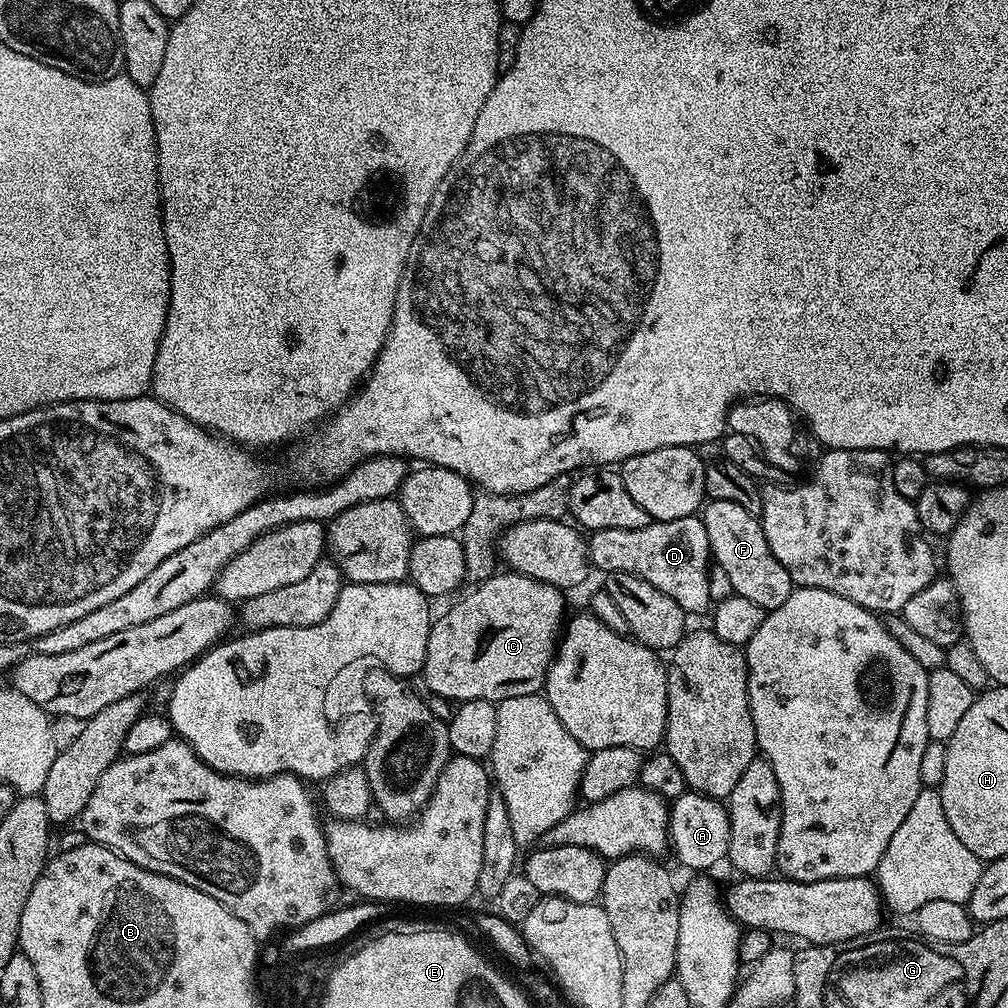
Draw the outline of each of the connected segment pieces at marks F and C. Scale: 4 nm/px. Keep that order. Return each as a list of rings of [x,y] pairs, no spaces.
[[[708,500],[702,508],[702,519],[711,559],[726,570],[735,595],[750,598],[754,606],[765,610],[782,606],[782,602],[790,598],[794,587],[792,579],[786,574],[786,566],[774,558],[774,550],[770,550],[770,542],[766,542],[759,516],[750,514],[750,510],[735,502]]]
[[[511,570],[497,571],[487,580],[479,581],[473,588],[476,589],[466,593],[449,612],[444,612],[441,616],[439,613],[433,619],[430,638],[426,642],[422,682],[424,679],[425,686],[434,695],[445,696],[453,702],[472,699],[499,702],[506,698],[537,695],[548,677],[548,668],[554,655],[554,641],[565,619],[565,593]]]

